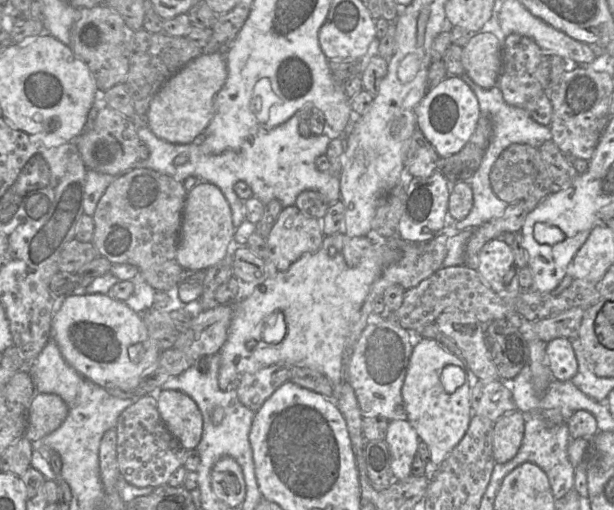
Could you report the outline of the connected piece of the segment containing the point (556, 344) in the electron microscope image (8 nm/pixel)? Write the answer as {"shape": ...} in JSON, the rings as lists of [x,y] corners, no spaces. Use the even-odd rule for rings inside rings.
{"shape":[[[555,338],[547,342],[545,352],[553,379],[569,381],[576,375],[578,364],[570,339]]]}

